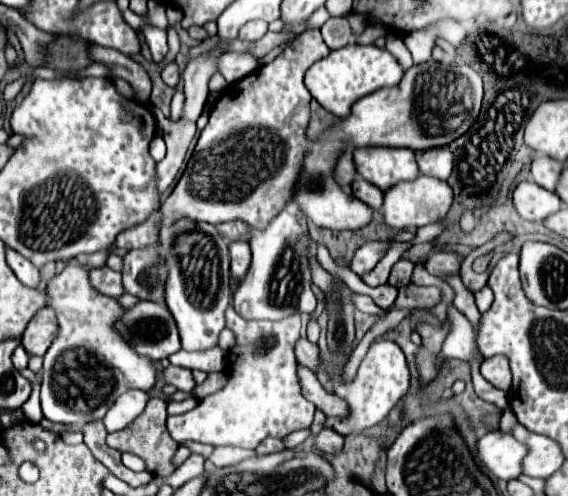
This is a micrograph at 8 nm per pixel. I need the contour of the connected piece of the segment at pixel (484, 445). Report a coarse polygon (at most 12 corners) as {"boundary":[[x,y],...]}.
{"boundary":[[492,431],[478,441],[478,459],[498,479],[522,475],[528,447]]}

